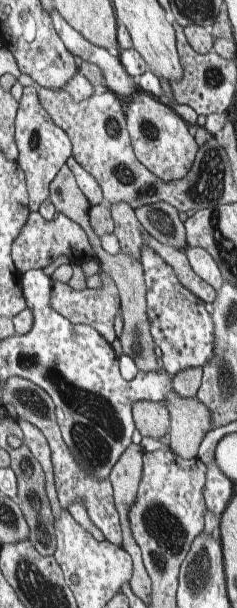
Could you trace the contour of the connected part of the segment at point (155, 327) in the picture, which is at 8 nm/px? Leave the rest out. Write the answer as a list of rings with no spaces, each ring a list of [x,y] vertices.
[[[148,245],[142,249],[140,261],[146,287],[146,314],[154,344],[163,353],[164,370],[171,376],[191,367],[203,367],[215,350],[215,326],[212,316],[203,308],[202,300],[186,290],[173,268]]]

